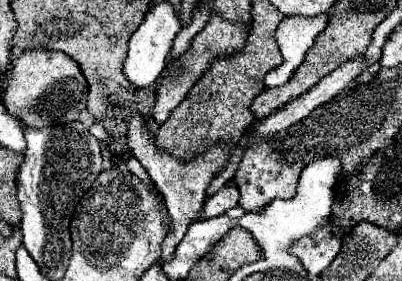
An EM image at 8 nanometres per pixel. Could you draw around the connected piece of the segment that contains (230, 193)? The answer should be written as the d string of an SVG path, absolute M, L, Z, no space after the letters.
M226 183L220 191L216 191L206 199L204 217L218 217L220 213L226 213L236 205L238 205L238 187L234 183L232 185Z

